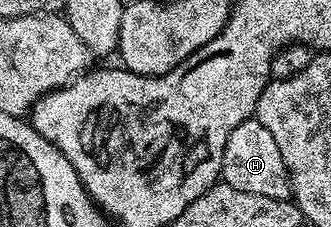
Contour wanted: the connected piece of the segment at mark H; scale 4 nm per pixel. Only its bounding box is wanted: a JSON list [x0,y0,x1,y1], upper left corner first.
[220,116,291,200]

